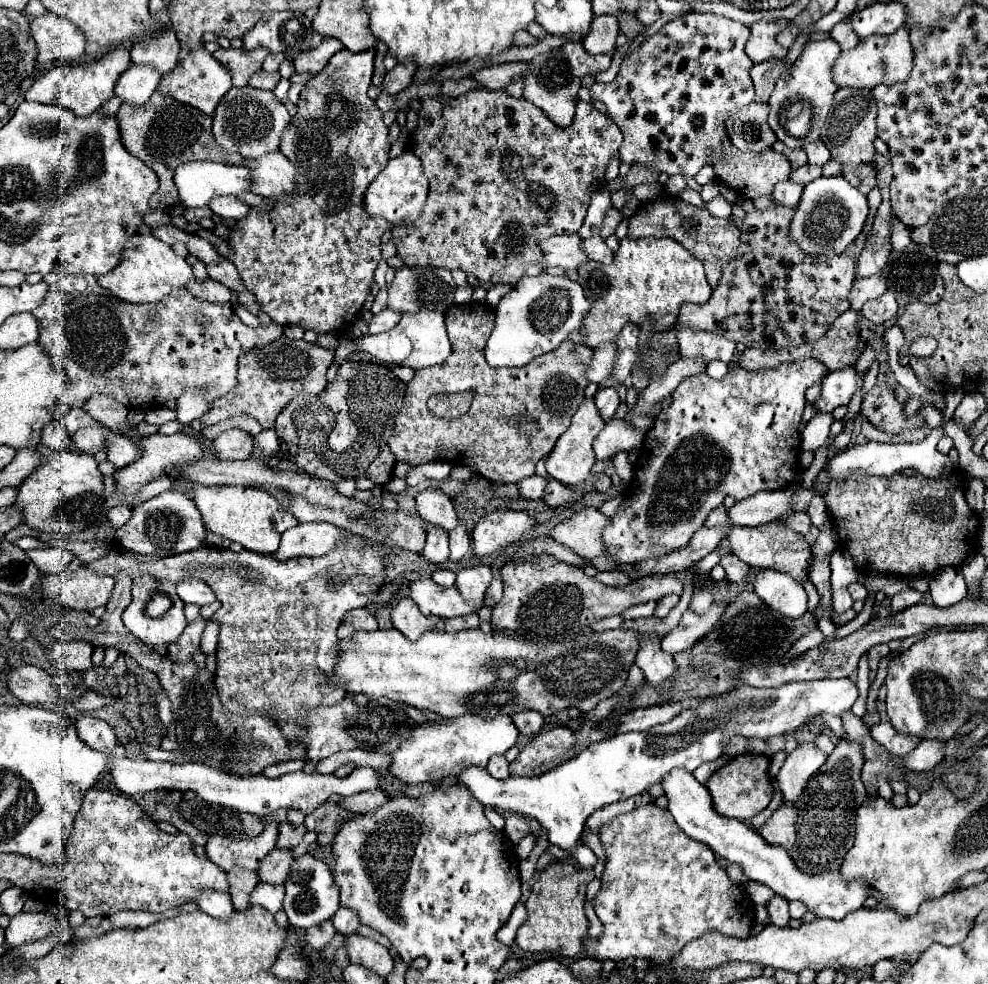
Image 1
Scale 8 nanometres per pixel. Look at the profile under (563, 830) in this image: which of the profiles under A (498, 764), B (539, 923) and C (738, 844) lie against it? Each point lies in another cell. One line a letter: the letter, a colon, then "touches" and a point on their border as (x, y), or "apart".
A: touches (494, 777)
B: touches (580, 865)
C: touches (675, 768)

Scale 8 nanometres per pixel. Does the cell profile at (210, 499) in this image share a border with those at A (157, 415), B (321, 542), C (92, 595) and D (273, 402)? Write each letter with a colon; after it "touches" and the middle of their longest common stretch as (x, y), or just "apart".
A: apart
B: touches (278, 545)
C: apart
D: apart

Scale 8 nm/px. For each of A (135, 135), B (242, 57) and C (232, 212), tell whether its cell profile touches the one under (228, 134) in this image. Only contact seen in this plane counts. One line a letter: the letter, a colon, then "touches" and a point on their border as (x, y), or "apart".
A: touches (214, 139)
B: touches (240, 86)
C: apart

